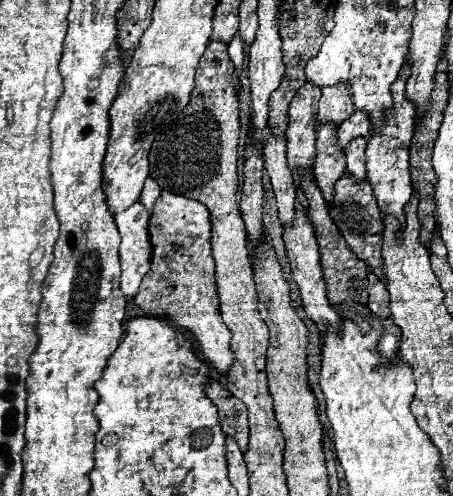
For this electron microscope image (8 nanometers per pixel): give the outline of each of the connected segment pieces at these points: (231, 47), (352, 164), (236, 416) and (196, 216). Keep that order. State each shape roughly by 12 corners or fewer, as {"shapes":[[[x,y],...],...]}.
{"shapes":[[[238,34],[228,44],[236,74],[242,70],[244,46]],[[366,138],[350,140],[344,148],[348,170],[366,178]],[[218,382],[206,394],[224,434],[248,448],[246,406]],[[162,190],[150,212],[152,268],[134,298],[190,330],[220,374],[210,212]]]}

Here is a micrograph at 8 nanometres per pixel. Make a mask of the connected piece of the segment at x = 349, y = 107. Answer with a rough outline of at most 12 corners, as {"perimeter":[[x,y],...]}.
{"perimeter":[[346,84],[322,88],[318,124],[338,126],[356,108]]}

